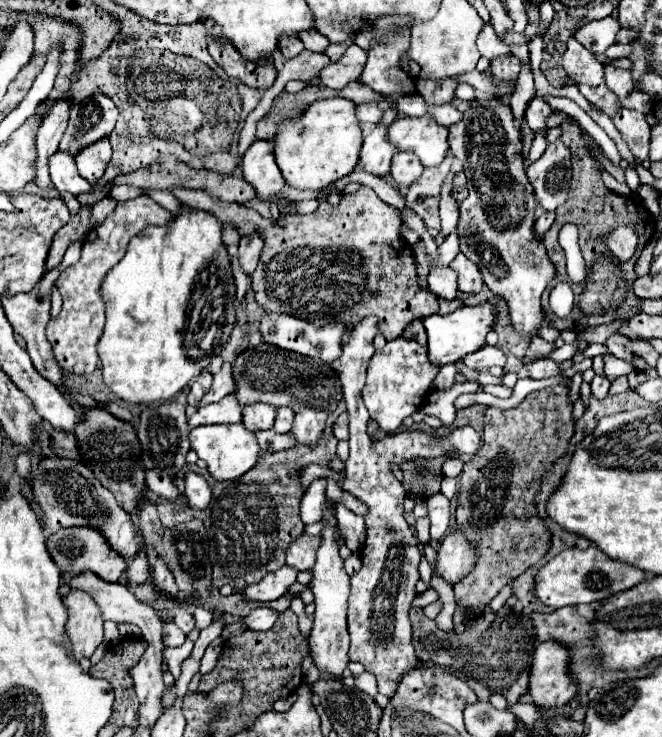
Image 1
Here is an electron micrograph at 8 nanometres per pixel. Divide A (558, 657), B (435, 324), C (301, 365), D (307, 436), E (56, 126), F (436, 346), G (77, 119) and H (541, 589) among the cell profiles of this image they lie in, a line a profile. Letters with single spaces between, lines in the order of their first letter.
A
B F
C D
E
G
H

